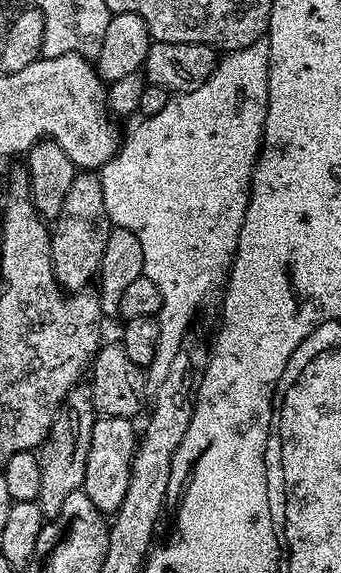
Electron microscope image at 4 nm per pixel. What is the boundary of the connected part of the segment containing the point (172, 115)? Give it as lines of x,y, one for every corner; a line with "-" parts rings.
267,38
254,41
246,49
229,51
217,62
216,68
212,71
212,76
198,85
198,89
193,91
181,91
173,94
168,100
166,109
161,109
159,113
154,113
141,118
140,124
133,129
129,135
123,136
120,149
114,158
99,168
100,184
102,185
102,201
106,201
106,213
108,220
117,227
125,227
138,237
138,242
142,245
142,257
144,258
144,275
162,293
162,309
158,316
158,349
154,353
154,361
146,368
146,379
149,384
161,383
170,373
170,365
174,365
174,357
178,357
178,349
189,338
188,326
192,323
192,318
200,311
200,306
204,303
204,298
212,291
212,286
216,282
225,278
226,272
232,266
232,256
236,253
236,246
240,240
240,230
242,221
246,217
248,208
248,193
252,185
252,168
256,166
256,157
260,153
260,144
264,137
264,122
266,121
266,109
268,108
268,58
270,49

